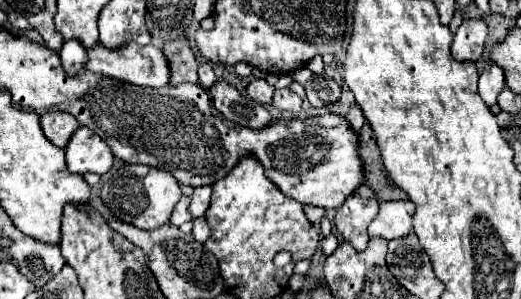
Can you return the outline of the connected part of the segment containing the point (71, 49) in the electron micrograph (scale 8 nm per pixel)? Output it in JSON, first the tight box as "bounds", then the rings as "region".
{"bounds":[59,40,87,76],"region":[[[65,40],[61,50],[59,50],[59,58],[61,58],[61,64],[63,64],[65,72],[73,76],[87,62],[87,50],[79,42],[75,42],[75,40],[71,40],[71,42]]]}

